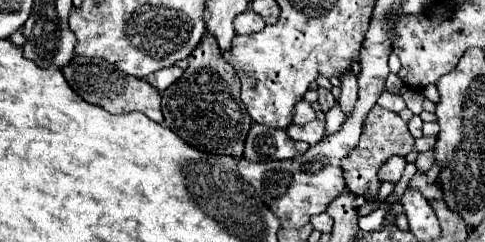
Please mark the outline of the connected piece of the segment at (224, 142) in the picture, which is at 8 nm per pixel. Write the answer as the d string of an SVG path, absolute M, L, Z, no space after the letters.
M208 34L202 38L200 46L194 48L194 54L190 54L188 68L182 78L162 92L162 110L166 126L186 144L202 152L242 158L244 140L248 128L252 126L252 118L242 106L240 78L236 76L236 70L224 60L222 54L218 54L218 46L214 46L214 38Z

